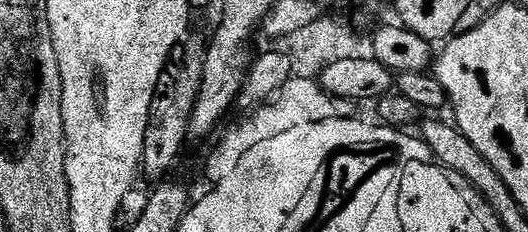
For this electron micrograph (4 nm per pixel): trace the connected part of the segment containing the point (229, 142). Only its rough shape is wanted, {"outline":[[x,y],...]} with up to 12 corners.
{"outline":[[292,76],[270,104],[239,122],[207,158],[206,181],[297,124],[350,118],[356,103]]}

